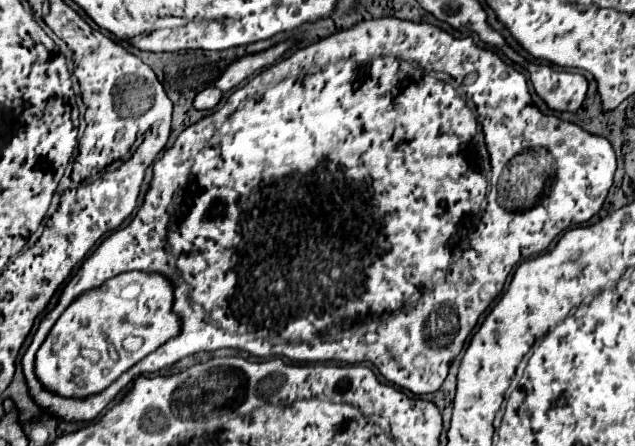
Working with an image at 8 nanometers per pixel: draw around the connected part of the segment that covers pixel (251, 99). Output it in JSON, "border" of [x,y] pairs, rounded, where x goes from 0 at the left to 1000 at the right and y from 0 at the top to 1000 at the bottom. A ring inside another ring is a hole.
{"border":[[[617,36],[583,45],[583,49],[564,49],[551,67],[526,72],[504,87],[498,99],[469,108],[457,130],[447,130],[444,139],[413,157],[387,193],[369,202],[353,238],[340,242],[331,260],[318,265],[312,278],[296,283],[277,309],[277,318],[265,336],[258,336],[258,345],[243,368],[243,399],[230,430],[224,466],[211,480],[211,489],[198,507],[173,520],[170,534],[164,534],[161,547],[131,585],[120,619],[101,646],[88,691],[79,695],[69,709],[69,717],[63,722],[63,731],[50,758],[50,771],[44,776],[44,785],[35,803],[35,825],[38,825],[38,843],[41,843],[50,892],[66,915],[72,915],[76,924],[82,924],[85,933],[94,933],[101,942],[145,942],[170,910],[170,901],[176,901],[183,892],[183,883],[195,865],[202,865],[220,839],[243,839],[261,821],[277,816],[280,807],[287,807],[299,794],[334,789],[343,780],[387,785],[406,803],[450,798],[463,812],[545,812],[545,816],[583,812],[598,830],[598,839],[608,852],[614,852],[617,861],[624,861],[630,870],[646,874],[655,888],[687,879],[696,865],[696,857],[702,852],[712,807],[724,794],[724,785],[728,785],[737,749],[750,731],[753,713],[762,704],[762,695],[772,686],[772,677],[791,655],[794,632],[797,632],[800,614],[806,610],[806,601],[816,587],[828,583],[828,570],[841,574],[841,570],[857,565],[857,556],[863,556],[863,547],[882,520],[898,511],[901,502],[926,498],[935,480],[942,480],[942,471],[948,466],[948,457],[954,448],[957,422],[964,417],[964,399],[970,386],[970,345],[967,345],[964,323],[951,305],[923,296],[910,278],[891,274],[879,260],[854,256],[847,242],[835,242],[835,233],[838,233],[838,215],[835,215],[825,164],[816,161],[803,143],[791,139],[784,130],[784,121],[746,103],[740,81],[715,85],[709,72],[702,72],[690,58],[671,54],[671,49],[646,49],[646,45],[630,45],[630,40],[617,40]],[[737,220],[740,220],[740,229],[746,229],[746,238],[753,238],[753,265],[750,265],[746,242],[740,242]],[[753,269],[759,274],[765,323],[762,323]],[[765,332],[769,332],[775,381],[769,439],[765,439],[765,363],[769,363]],[[762,444],[769,453],[761,475],[762,484],[757,484],[746,504],[750,489],[759,480]],[[261,462],[265,462],[265,484],[268,484],[265,547],[268,547],[271,570],[277,574],[277,601],[283,610],[274,605],[274,578],[268,578],[268,570],[261,570]],[[208,605],[233,610],[233,614],[255,614],[271,630],[276,643],[271,700],[280,704],[280,713],[287,722],[287,744],[280,753],[268,758],[261,771],[255,771],[249,785],[243,785],[230,803],[224,803],[217,812],[217,821],[211,821],[211,830],[202,830],[198,839],[192,839],[192,848],[186,848],[186,857],[173,861],[167,874],[135,888],[135,892],[101,892],[101,888],[82,879],[85,892],[69,901],[60,888],[63,861],[60,861],[60,848],[54,843],[54,807],[57,807],[57,789],[66,776],[66,767],[72,762],[79,735],[94,713],[94,704],[123,668],[123,659],[157,646],[167,628],[173,628],[186,614],[195,614],[195,610],[208,610]],[[696,695],[699,695],[699,709],[690,704]],[[680,700],[690,704],[690,726],[683,726],[683,767],[674,767],[668,753],[668,735],[671,735],[671,722]]]}

